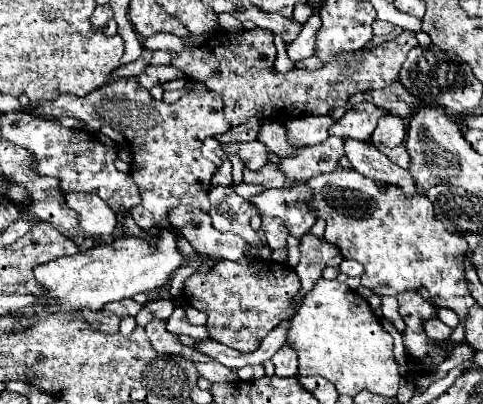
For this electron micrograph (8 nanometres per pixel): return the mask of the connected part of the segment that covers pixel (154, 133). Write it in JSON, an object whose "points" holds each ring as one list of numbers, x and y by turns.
{"points":[[121,79,113,85,103,85,91,91,87,97,59,95,57,101,45,103,45,115,69,115,81,119,93,135,99,133,103,125,109,125,125,135,133,155,131,177,141,195,141,205,131,209,131,217,139,227,149,229,163,223,167,213,179,203,197,205,199,209,209,212,211,204,207,191,217,167,201,157,201,143,205,137,229,131,219,93,201,89,195,97,181,97,177,103,165,105,163,101,155,101,135,79]]}

